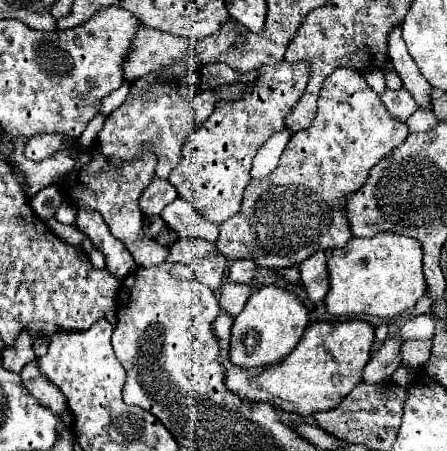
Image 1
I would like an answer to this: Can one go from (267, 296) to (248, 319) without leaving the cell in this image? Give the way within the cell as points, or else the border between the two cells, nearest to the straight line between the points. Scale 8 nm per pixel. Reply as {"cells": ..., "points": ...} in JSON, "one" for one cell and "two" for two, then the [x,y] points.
{"cells":"one","points":[[256,314]]}

